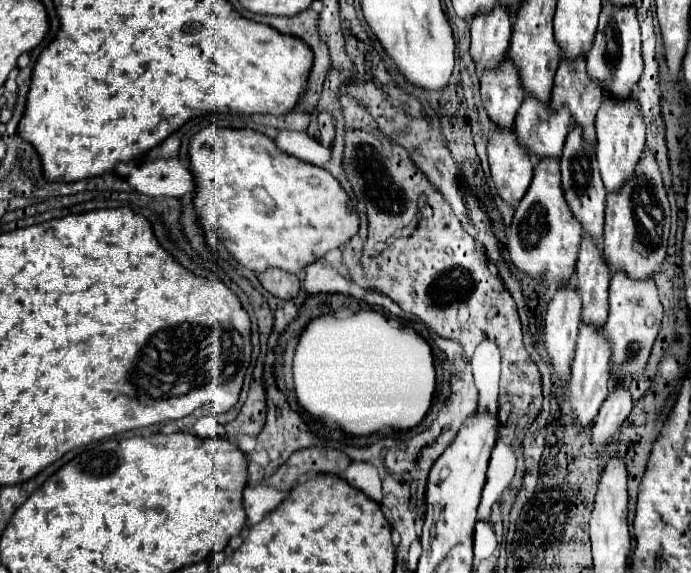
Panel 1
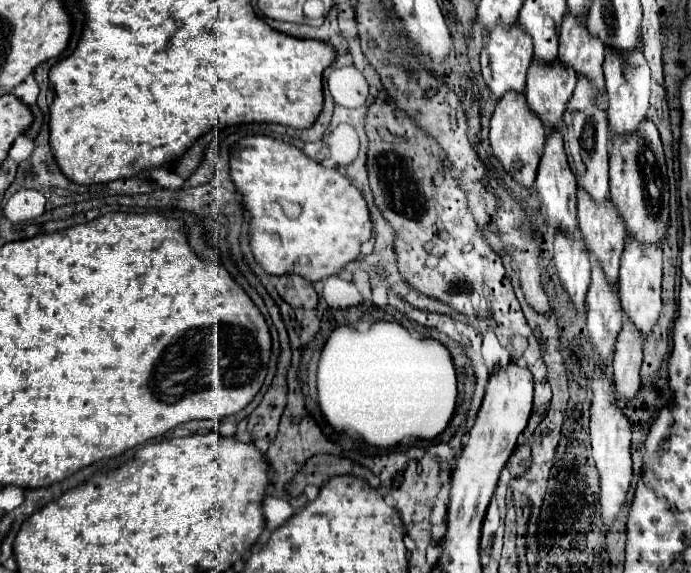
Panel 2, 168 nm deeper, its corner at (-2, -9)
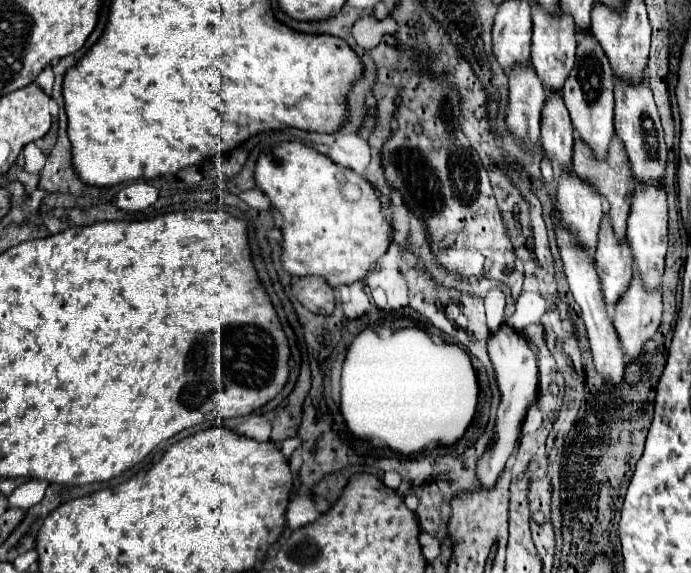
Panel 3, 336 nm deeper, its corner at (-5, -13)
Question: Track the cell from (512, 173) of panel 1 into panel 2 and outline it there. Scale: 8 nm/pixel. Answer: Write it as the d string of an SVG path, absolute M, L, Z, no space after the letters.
M505 96L503 102L497 104L491 118L491 132L489 132L493 156L523 188L531 188L535 182L545 140L547 140L547 132L543 132L543 128L539 128L539 120L535 120L535 116L527 112L525 96Z

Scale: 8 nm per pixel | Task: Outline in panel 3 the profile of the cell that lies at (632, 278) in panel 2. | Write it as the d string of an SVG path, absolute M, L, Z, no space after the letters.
M644 182L636 184L628 216L628 242L634 252L636 274L644 280L644 284L650 290L658 288L662 282L664 256L668 248L668 202L666 202L666 188L662 184L644 184Z

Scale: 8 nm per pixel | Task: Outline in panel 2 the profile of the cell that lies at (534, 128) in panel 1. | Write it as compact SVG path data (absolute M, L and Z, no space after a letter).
M535 60L531 62L531 72L527 72L527 106L541 120L549 132L561 132L563 112L575 90L575 76L567 72L559 62L555 68L539 68Z

